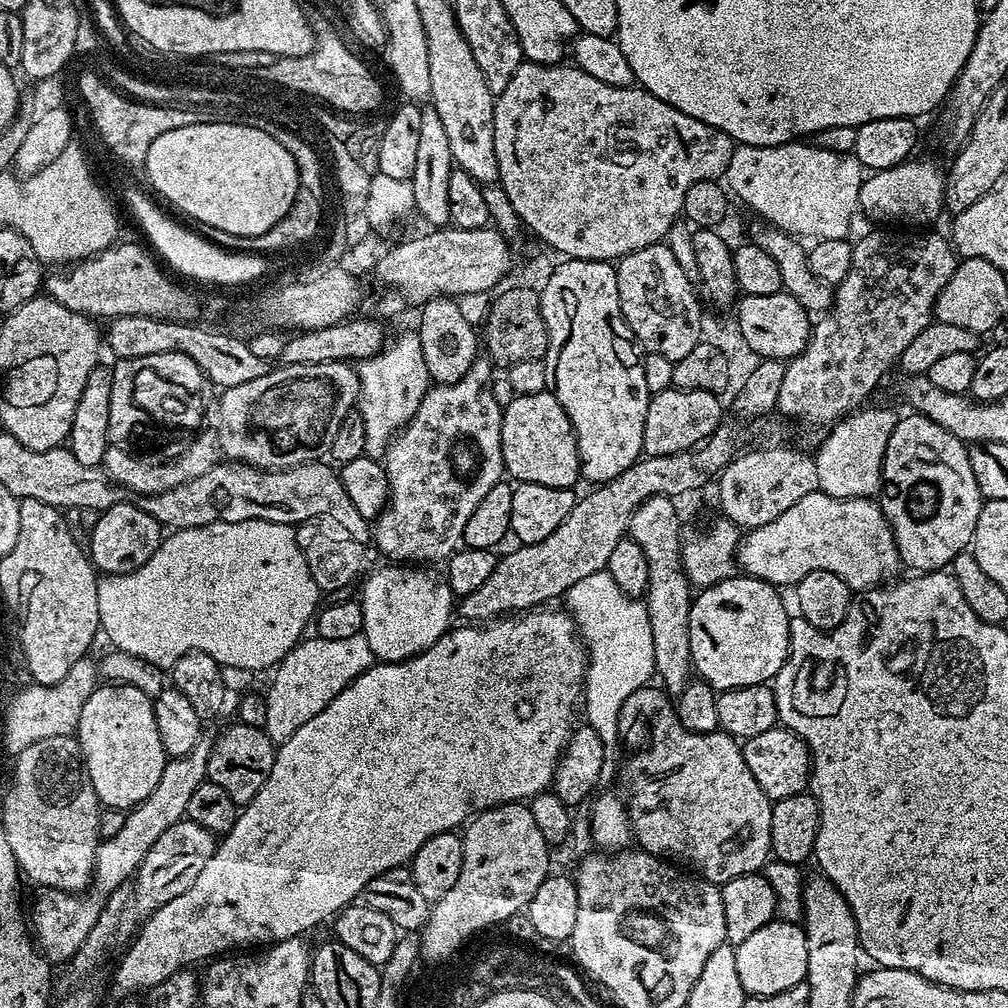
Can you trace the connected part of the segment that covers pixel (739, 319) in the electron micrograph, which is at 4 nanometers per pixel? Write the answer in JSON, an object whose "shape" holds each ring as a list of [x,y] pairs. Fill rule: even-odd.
{"shape":[[[789,292],[741,295],[735,308],[734,321],[740,327],[739,334],[760,358],[787,362],[797,356],[812,337],[813,321],[809,312]]]}

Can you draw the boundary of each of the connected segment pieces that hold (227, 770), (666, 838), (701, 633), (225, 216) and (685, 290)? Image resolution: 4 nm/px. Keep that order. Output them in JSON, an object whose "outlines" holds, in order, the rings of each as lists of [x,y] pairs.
{"outlines":[[[[232,722],[232,725],[220,737],[212,740],[207,779],[222,786],[222,790],[226,790],[226,794],[230,794],[230,798],[238,806],[249,804],[254,798],[254,794],[258,794],[258,790],[262,790],[262,786],[274,766],[276,749],[277,745],[273,744],[263,727]]],[[[644,685],[630,694],[630,698],[622,702],[622,710],[618,714],[623,751],[632,755],[628,765],[627,760],[623,765],[622,776],[624,772],[624,780],[628,783],[628,821],[632,824],[635,843],[652,856],[695,870],[703,879],[717,886],[723,886],[730,882],[730,878],[738,878],[742,874],[760,872],[772,851],[770,814],[773,801],[769,800],[762,786],[758,786],[754,774],[750,774],[741,741],[719,730],[686,730],[668,693],[653,686]]],[[[733,574],[730,578],[701,588],[695,593],[690,610],[690,654],[695,675],[717,693],[742,686],[768,684],[775,681],[788,657],[790,611],[779,596],[777,585],[767,584],[757,576]]],[[[237,122],[215,126],[199,124],[166,130],[166,134],[158,134],[158,138],[150,142],[150,150],[142,168],[143,171],[148,171],[148,180],[158,195],[165,196],[178,211],[185,212],[190,219],[204,224],[205,229],[217,228],[228,238],[266,234],[266,230],[286,218],[286,214],[294,206],[296,196],[302,191],[299,166],[286,147],[270,134]]],[[[651,244],[622,256],[615,270],[622,318],[630,326],[637,345],[644,352],[662,354],[662,358],[670,358],[673,362],[686,358],[686,354],[690,354],[690,350],[700,343],[701,297],[683,274],[667,244]]]]}

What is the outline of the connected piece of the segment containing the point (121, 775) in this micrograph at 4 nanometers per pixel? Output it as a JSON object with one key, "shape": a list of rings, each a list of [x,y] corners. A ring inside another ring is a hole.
{"shape":[[[101,683],[86,698],[75,735],[80,741],[84,769],[104,808],[131,810],[158,786],[166,763],[158,722],[154,722],[153,697],[134,686]]]}

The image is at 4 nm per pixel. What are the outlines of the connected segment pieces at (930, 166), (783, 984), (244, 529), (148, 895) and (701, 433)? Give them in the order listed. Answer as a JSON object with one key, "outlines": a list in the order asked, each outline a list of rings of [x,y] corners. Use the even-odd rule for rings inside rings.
{"outlines":[[[[909,158],[893,168],[872,172],[860,187],[859,211],[872,220],[905,220],[908,226],[928,226],[931,220],[938,219],[940,211],[943,213],[946,208],[945,169],[940,169],[932,160],[916,159]]],[[[779,918],[770,921],[762,930],[754,930],[746,942],[735,945],[738,979],[748,996],[773,996],[790,990],[806,980],[806,934],[799,923],[791,924]]],[[[219,520],[206,526],[175,529],[161,539],[150,562],[121,576],[101,575],[96,585],[100,627],[103,635],[108,635],[111,647],[163,670],[171,670],[176,660],[188,652],[209,655],[225,669],[275,669],[284,655],[300,643],[307,633],[304,631],[309,631],[322,604],[322,591],[311,577],[296,541],[296,528],[265,520]]],[[[190,819],[179,820],[177,824],[170,826],[170,830],[166,830],[166,834],[162,834],[162,838],[158,838],[154,846],[150,846],[146,858],[136,869],[134,887],[141,914],[151,914],[166,906],[170,898],[186,894],[186,890],[190,890],[192,883],[198,879],[198,873],[206,867],[206,862],[210,862],[217,843],[217,837],[212,832]]],[[[674,387],[651,397],[646,410],[644,452],[649,456],[678,454],[702,443],[722,423],[720,400],[714,392],[687,392]]]]}

